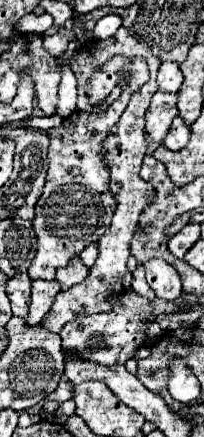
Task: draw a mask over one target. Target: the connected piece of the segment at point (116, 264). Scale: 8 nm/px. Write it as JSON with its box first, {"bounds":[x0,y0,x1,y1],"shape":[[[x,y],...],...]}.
{"bounds":[42,42,160,332],"shape":[[[138,42],[136,52],[140,56],[148,58],[150,82],[146,86],[142,86],[142,90],[132,96],[126,112],[122,114],[118,124],[108,130],[108,138],[102,144],[102,150],[104,150],[104,156],[106,156],[106,166],[110,168],[110,192],[116,198],[116,212],[114,212],[114,218],[112,218],[112,224],[110,224],[108,232],[98,240],[100,254],[98,254],[96,264],[90,268],[88,278],[82,284],[76,284],[74,288],[66,290],[66,292],[60,292],[56,296],[56,302],[50,308],[46,320],[42,322],[42,326],[52,330],[52,332],[60,332],[62,326],[68,324],[78,314],[90,316],[90,314],[110,312],[112,310],[112,306],[118,302],[118,296],[124,292],[122,278],[126,274],[126,262],[128,262],[128,256],[130,256],[130,240],[132,240],[132,236],[138,228],[138,218],[144,212],[144,208],[152,204],[152,200],[156,196],[154,186],[140,178],[140,166],[142,166],[142,158],[146,156],[146,148],[148,148],[146,132],[144,132],[144,114],[146,114],[146,108],[150,104],[152,94],[158,90],[156,72],[158,72],[160,60],[156,56],[144,52],[144,42]]]}

